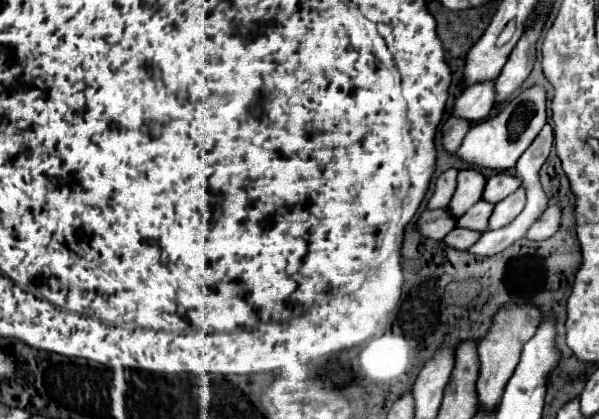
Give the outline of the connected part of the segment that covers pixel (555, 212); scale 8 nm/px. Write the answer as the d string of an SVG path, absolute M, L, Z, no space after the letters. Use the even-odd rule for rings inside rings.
M547 207L543 211L543 215L529 227L527 239L531 239L531 241L549 239L557 231L559 221L561 221L561 209L559 207Z

